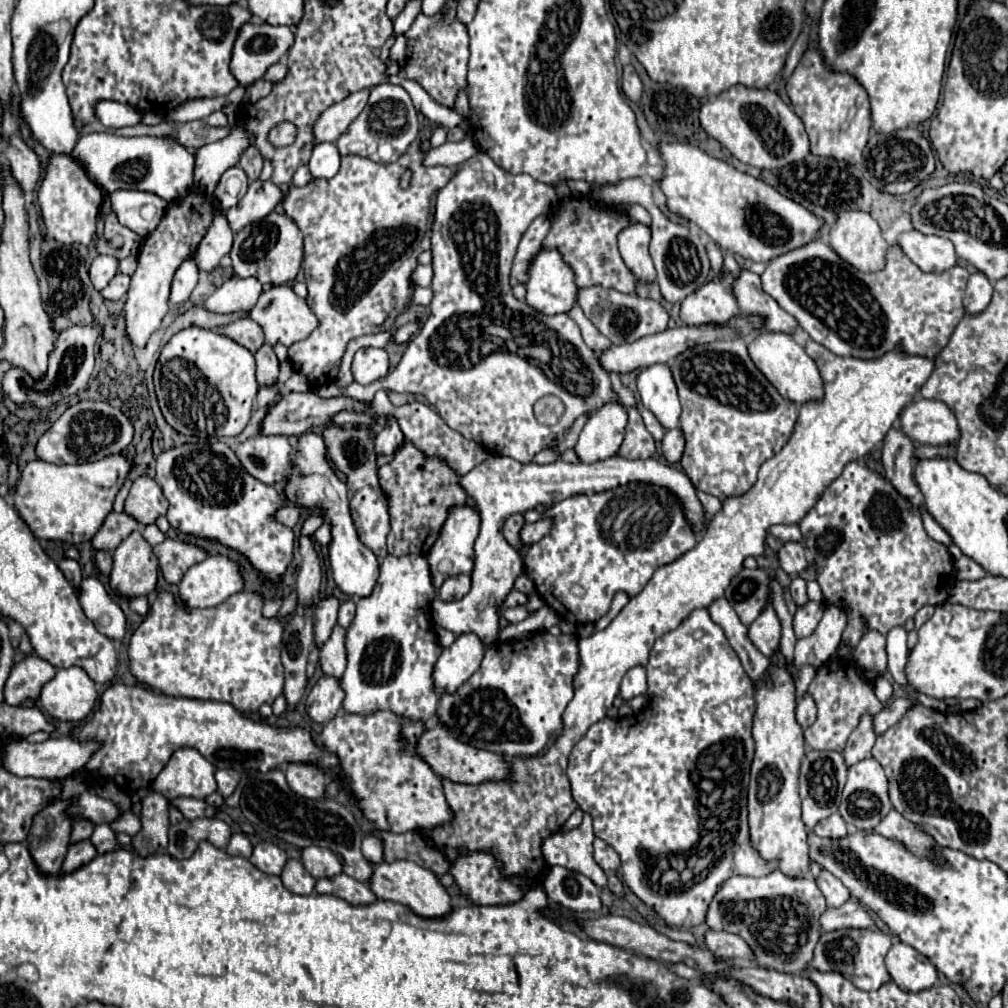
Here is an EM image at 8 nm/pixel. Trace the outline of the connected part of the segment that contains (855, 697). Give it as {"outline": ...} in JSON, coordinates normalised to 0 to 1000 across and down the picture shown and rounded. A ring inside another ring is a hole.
{"outline":[[[825,654],[812,662],[810,672],[806,674],[802,688],[810,695],[812,701],[812,713],[808,715],[802,725],[798,725],[800,739],[806,743],[825,743],[835,747],[843,727],[851,721],[855,709],[869,709],[877,703],[877,697],[867,689],[865,678],[857,672],[857,666],[847,658],[847,656],[837,656],[837,654]]]}

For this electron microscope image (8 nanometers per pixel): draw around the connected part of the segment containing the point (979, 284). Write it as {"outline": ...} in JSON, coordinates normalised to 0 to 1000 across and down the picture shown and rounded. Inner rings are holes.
{"outline":[[[966,271],[960,277],[958,293],[956,293],[956,309],[960,313],[972,313],[980,303],[984,295],[984,281],[976,271]]]}

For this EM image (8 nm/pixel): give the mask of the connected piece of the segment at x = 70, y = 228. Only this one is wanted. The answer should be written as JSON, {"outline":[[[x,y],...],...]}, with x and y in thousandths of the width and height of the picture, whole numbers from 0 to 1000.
{"outline":[[[54,154],[46,176],[38,189],[38,199],[42,205],[42,217],[46,221],[46,229],[50,235],[63,243],[89,243],[91,233],[95,231],[95,215],[99,211],[99,203],[103,197],[103,189],[95,186],[85,174],[85,170],[69,156],[69,154]]]}

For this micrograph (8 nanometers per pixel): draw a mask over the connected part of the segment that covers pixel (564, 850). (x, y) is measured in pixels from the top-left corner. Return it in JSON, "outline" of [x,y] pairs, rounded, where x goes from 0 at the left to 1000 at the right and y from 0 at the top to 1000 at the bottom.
{"outline":[[[579,808],[577,818],[571,824],[563,826],[550,826],[538,834],[538,848],[544,860],[558,858],[567,864],[575,864],[577,868],[585,870],[593,880],[601,880],[601,866],[591,858],[589,846],[589,824],[587,824],[587,811]]]}

